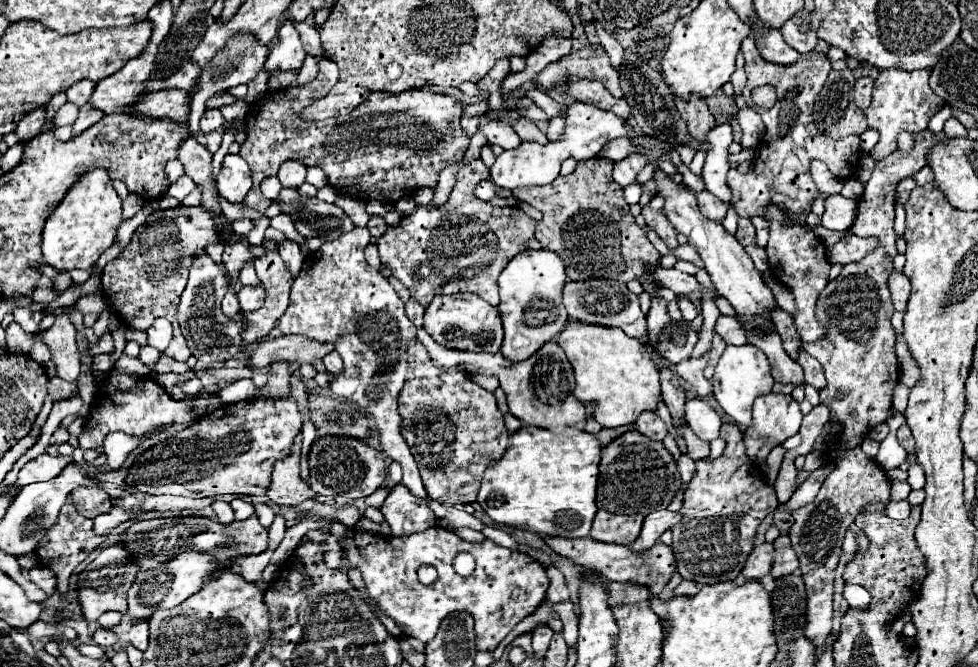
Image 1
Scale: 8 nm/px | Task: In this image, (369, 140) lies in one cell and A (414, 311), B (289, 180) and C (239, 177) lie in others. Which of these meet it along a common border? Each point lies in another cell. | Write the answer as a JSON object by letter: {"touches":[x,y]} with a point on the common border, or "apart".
{"A":"apart","B":{"touches":[291,159]},"C":{"touches":[250,174]}}

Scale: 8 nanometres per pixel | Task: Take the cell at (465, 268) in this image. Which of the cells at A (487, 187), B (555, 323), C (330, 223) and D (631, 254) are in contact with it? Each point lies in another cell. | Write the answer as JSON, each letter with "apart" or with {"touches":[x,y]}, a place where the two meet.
{"A":{"touches":[476,195]},"B":{"touches":[500,274]},"C":"apart","D":{"touches":[535,229]}}

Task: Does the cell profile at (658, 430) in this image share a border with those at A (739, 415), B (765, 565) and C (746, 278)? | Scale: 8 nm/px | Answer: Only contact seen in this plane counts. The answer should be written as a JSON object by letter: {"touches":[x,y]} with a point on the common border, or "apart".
{"A":"apart","B":"apart","C":"apart"}

